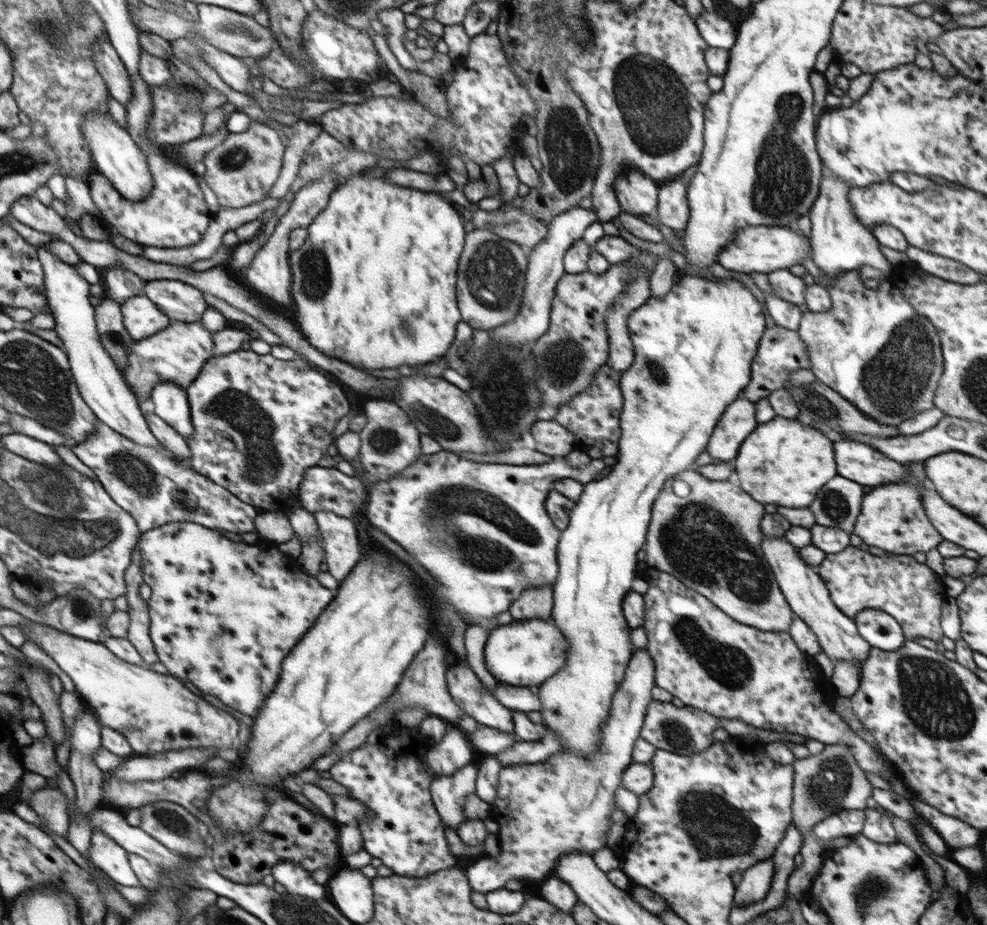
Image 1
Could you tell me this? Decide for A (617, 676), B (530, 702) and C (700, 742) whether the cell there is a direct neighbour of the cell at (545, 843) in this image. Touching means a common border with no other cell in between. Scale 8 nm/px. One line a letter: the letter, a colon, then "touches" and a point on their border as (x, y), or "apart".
A: touches (605, 721)
B: apart
C: touches (643, 718)

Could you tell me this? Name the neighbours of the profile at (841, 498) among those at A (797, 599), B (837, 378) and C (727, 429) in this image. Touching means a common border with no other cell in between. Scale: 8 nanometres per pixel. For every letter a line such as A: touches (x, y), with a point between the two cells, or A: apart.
A: apart
B: apart
C: apart

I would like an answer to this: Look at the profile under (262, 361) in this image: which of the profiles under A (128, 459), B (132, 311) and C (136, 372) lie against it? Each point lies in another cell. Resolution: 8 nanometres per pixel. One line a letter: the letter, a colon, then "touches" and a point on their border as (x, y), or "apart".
A: touches (224, 489)
B: apart
C: touches (198, 372)

